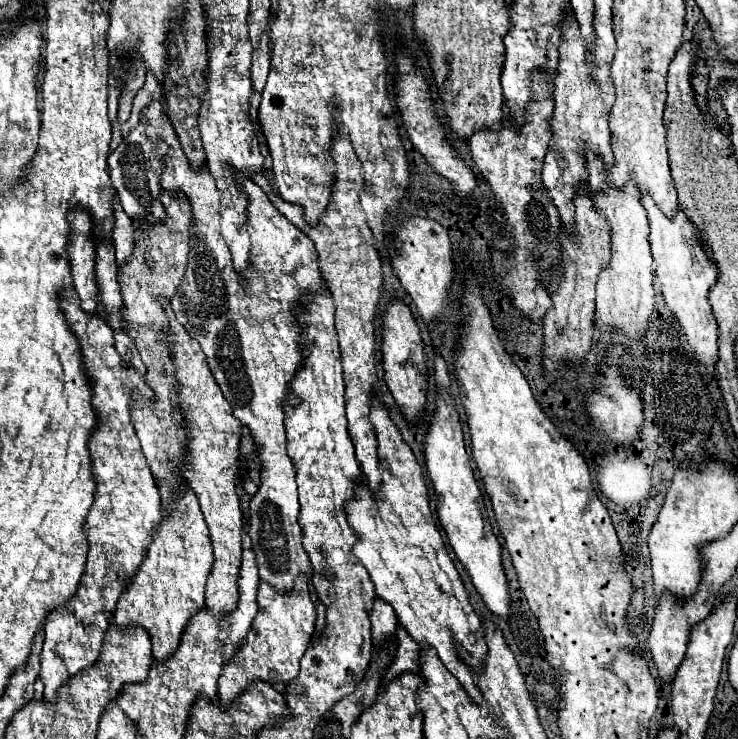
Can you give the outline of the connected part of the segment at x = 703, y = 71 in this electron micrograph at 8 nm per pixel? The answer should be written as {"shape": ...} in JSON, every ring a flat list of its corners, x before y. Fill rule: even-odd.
{"shape":[[704,60,698,64,698,70,696,70,696,76,692,80,694,88,696,88,696,102,700,106,702,112,706,112,706,82,708,82,708,68,704,64]]}

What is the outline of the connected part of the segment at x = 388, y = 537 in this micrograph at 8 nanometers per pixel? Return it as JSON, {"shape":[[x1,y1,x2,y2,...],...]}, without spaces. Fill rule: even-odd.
{"shape":[[378,398,372,402,370,420,376,428,378,458,384,470,382,492,380,500,374,500,366,484,360,484,356,488,356,500,346,504,348,522,360,536,360,544,356,544,352,552,368,570,376,596,394,608,398,622,408,636,420,648,434,648,442,664,468,692,470,700,474,704,484,704,482,692,476,686,478,670,468,666,458,654,458,648,462,648,480,660,486,658,488,646,484,636,476,636,482,622,470,604,468,592,432,516,424,472],[472,636,476,636,474,642,470,640]]}

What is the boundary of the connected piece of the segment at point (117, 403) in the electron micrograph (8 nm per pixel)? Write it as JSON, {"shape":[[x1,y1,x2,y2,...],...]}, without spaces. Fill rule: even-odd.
{"shape":[[76,292,64,300,64,314,68,316,68,324,72,324,76,336,80,336,80,346,84,348,84,358,88,360,88,376,92,376,94,384,92,404,100,416,100,424,88,446,92,454,92,472,96,476,96,500,86,520,92,548,88,552,84,584,80,586,80,596,76,596,72,604,60,608,60,612,56,612,58,616,52,616,52,620,44,624,46,638,40,652,40,680,44,682,44,700,48,702,58,700,58,688,64,682,80,670,96,664,110,620,116,612,116,604,126,592,128,582,132,582,132,576,136,576,146,558,148,546,162,524,158,488,152,480,150,466,142,454,130,418,132,394,138,392,152,400,152,388,146,384,144,376,124,368,118,352,114,350,112,328,100,316,86,314,80,308]]}

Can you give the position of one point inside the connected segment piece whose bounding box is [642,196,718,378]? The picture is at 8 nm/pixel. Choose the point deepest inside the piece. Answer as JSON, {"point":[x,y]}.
{"point":[686,273]}

